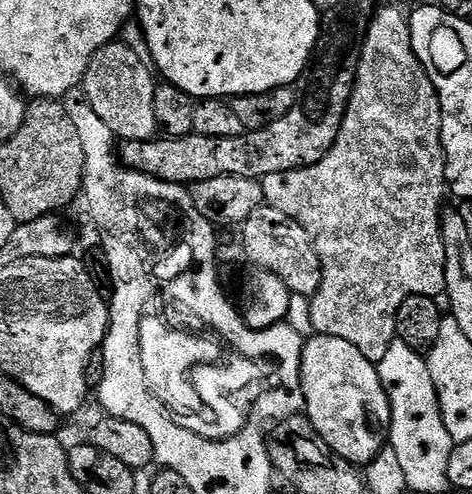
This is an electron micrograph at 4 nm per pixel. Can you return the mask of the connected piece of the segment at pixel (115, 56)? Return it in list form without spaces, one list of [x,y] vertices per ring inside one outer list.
[[[114,40],[93,56],[81,85],[89,104],[116,139],[126,142],[147,142],[158,135],[153,96],[157,80],[148,61],[121,40]]]

